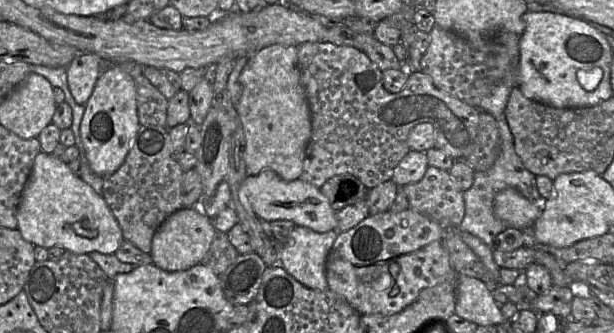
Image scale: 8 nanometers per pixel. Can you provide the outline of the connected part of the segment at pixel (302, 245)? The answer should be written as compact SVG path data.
M295 226L284 244L277 244L280 267L304 286L317 291L328 289L326 260L339 233L318 233Z

